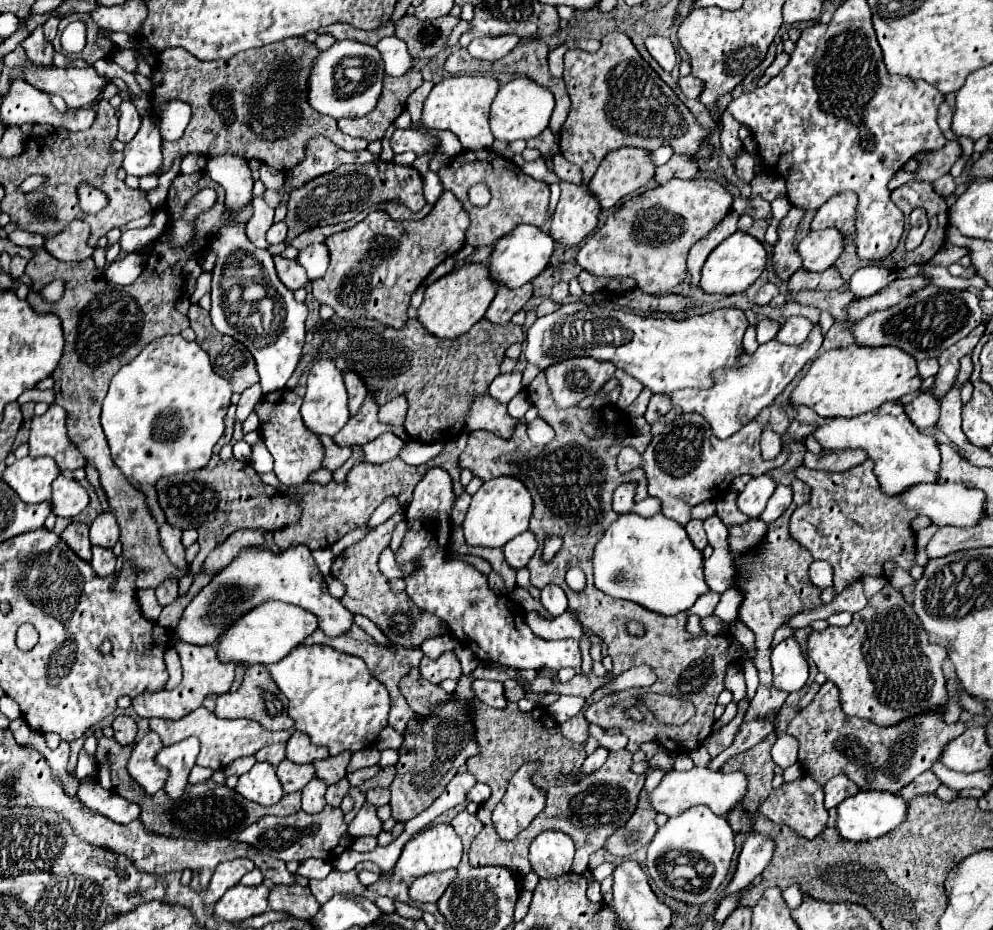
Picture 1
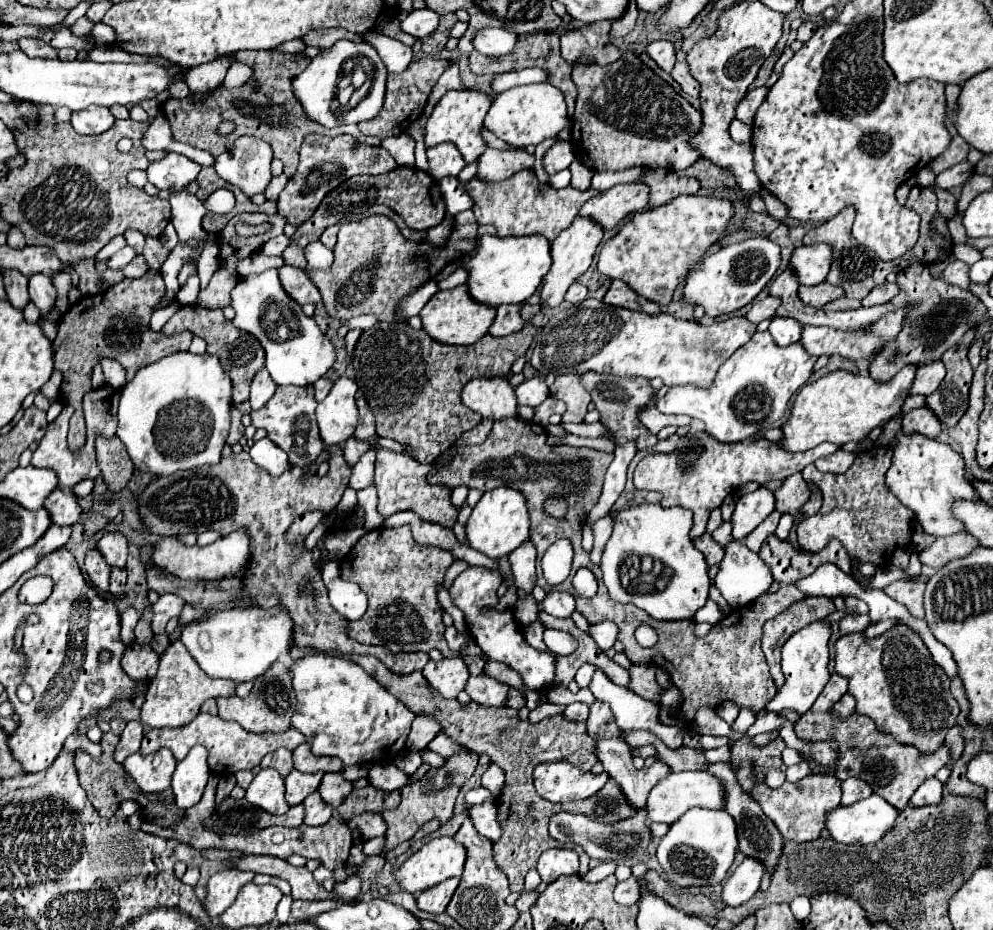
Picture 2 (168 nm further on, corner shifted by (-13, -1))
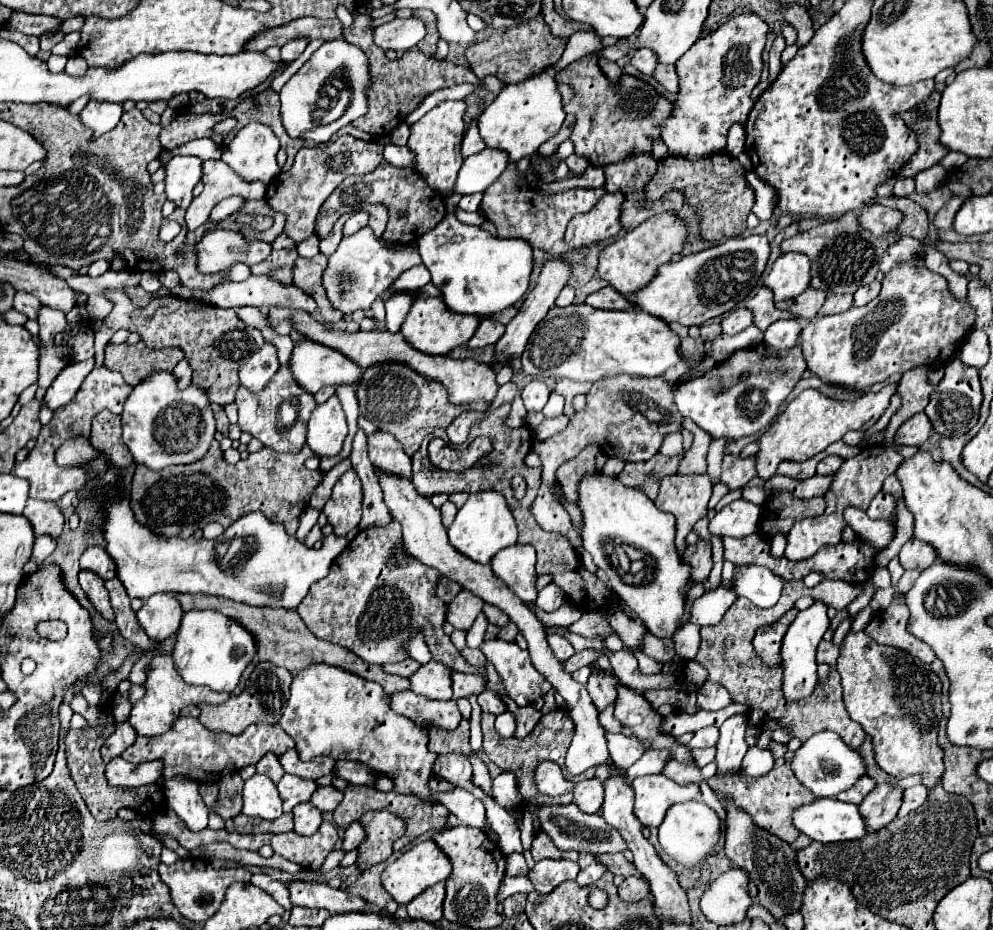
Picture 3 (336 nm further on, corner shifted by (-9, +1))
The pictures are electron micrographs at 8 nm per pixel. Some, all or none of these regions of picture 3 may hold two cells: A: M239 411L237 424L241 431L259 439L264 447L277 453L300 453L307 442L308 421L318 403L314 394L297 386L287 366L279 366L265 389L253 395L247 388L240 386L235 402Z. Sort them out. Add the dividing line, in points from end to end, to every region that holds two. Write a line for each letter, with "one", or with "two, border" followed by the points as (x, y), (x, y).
A: one

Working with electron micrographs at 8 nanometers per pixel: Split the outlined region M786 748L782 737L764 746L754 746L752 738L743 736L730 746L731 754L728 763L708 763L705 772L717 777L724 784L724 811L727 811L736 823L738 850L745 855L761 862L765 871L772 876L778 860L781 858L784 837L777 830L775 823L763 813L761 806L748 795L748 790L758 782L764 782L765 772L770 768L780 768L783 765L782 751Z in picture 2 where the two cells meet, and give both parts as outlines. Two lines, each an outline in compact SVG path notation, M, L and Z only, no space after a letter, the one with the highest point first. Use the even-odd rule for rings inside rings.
M746 735L733 742L728 764L741 788L752 790L752 786L764 782L765 772L770 768L780 768L783 765L782 751L785 748L785 741L780 736L764 746L754 746L752 738Z
M708 763L705 772L717 777L724 784L724 811L727 811L736 823L738 850L745 855L761 862L765 871L772 876L775 872L778 860L781 858L784 837L777 830L775 823L763 813L761 806L751 799L748 792L741 788L738 779L728 763Z

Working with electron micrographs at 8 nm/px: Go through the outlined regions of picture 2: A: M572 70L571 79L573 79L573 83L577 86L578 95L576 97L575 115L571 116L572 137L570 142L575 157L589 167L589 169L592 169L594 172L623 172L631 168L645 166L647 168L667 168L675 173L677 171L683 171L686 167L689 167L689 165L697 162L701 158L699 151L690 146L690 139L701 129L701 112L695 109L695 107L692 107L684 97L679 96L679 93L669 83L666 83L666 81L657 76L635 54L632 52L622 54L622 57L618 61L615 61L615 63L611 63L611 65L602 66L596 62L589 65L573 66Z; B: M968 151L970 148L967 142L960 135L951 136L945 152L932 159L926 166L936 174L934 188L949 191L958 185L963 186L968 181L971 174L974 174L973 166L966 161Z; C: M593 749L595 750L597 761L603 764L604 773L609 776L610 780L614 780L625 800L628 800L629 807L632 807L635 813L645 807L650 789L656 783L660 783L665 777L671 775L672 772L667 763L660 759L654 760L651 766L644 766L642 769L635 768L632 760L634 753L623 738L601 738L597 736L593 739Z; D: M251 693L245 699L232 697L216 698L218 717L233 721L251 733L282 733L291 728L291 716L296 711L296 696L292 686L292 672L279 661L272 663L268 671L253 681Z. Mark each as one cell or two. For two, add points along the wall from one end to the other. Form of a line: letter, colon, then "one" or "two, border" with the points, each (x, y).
A: one
B: two, border (965, 160), (944, 168), (936, 174)
C: one
D: one

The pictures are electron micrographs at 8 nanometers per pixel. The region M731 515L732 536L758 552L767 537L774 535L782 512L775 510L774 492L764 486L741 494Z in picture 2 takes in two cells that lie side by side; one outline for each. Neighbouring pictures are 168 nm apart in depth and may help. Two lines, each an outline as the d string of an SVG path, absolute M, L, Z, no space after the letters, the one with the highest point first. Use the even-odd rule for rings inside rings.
M764 486L756 491L741 494L731 515L732 536L734 540L744 539L775 510L774 492Z
M773 510L773 512L744 539L744 543L748 549L754 552L760 551L762 543L766 541L767 537L775 534L781 514L782 512Z

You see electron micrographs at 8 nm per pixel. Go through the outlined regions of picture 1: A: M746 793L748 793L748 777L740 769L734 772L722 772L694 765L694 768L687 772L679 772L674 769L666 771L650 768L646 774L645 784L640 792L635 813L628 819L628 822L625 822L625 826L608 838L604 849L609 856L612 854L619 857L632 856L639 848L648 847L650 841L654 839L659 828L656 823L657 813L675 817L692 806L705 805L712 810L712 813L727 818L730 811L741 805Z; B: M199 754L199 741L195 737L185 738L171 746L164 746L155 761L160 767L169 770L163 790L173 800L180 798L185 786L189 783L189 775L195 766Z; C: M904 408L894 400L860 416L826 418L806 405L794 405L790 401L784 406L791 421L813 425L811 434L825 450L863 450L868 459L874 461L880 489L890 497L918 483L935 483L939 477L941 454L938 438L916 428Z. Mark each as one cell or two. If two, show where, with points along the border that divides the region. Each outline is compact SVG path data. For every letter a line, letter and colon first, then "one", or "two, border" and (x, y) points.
A: two, border (668, 771), (648, 795), (648, 802), (657, 812)
B: one
C: one

